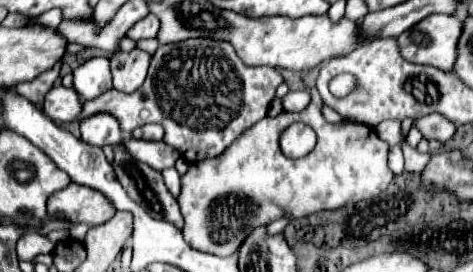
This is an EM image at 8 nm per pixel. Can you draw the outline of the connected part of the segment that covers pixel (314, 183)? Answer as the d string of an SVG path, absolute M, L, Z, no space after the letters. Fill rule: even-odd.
M312 90L312 102L302 112L282 112L278 116L266 116L264 120L256 122L240 140L234 140L220 156L200 160L198 164L190 164L188 172L180 178L180 194L176 196L182 216L184 216L184 240L200 252L216 254L216 256L230 256L234 254L248 234L258 226L268 226L278 218L306 218L312 212L320 210L336 210L346 204L356 204L366 198L378 198L380 192L388 188L394 180L392 170L388 168L388 144L378 138L378 134L368 124L356 122L338 122L330 124L324 120L322 112L322 98L318 90ZM294 122L310 124L318 134L316 148L300 158L290 160L284 158L280 150L280 134ZM236 196L248 198L250 202L236 202Z

